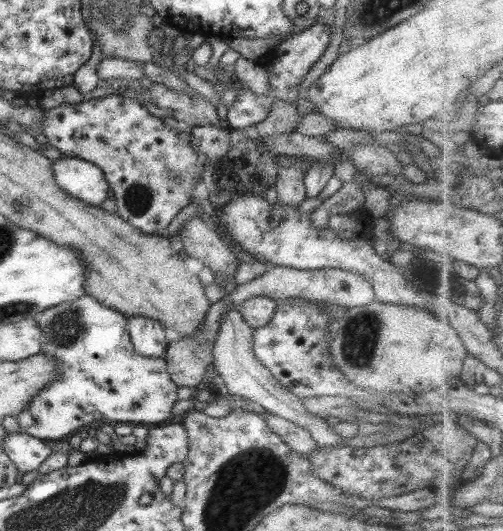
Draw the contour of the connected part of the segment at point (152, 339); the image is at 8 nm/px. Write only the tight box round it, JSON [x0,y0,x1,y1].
[127,315,168,358]

